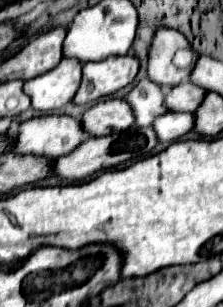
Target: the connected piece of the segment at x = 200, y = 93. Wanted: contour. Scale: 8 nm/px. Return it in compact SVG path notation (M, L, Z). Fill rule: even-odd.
M181 83L177 87L173 87L167 95L165 95L165 105L169 111L189 111L193 113L205 99L207 89L195 85L195 83Z

